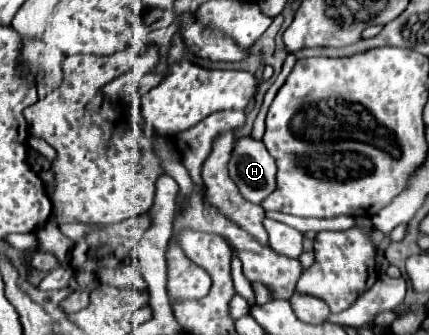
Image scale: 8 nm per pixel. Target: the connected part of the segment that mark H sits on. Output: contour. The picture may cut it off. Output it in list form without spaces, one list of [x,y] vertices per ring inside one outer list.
[[[253,136],[235,138],[229,176],[249,202],[261,204],[261,200],[275,190],[275,172],[275,160],[261,140],[255,140]]]

